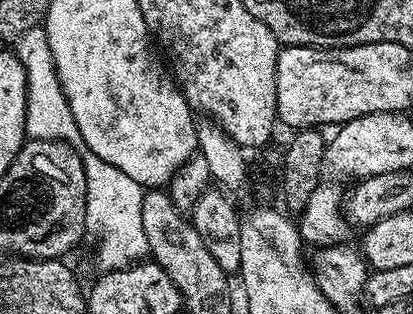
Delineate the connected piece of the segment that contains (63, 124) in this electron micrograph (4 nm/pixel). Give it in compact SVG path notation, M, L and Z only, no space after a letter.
M42 26L24 32L16 39L16 53L26 69L26 137L39 142L52 140L53 142L67 142L80 156L84 164L86 177L86 225L89 233L98 237L98 270L119 270L125 266L133 266L141 262L148 254L148 236L144 236L144 220L142 219L142 196L144 187L136 184L132 176L124 176L120 168L108 164L108 160L100 160L96 152L92 152L84 144L80 128L76 128L76 120L72 118L72 108L68 108L68 100L62 91L58 74L54 70L52 48L48 48L48 36Z

